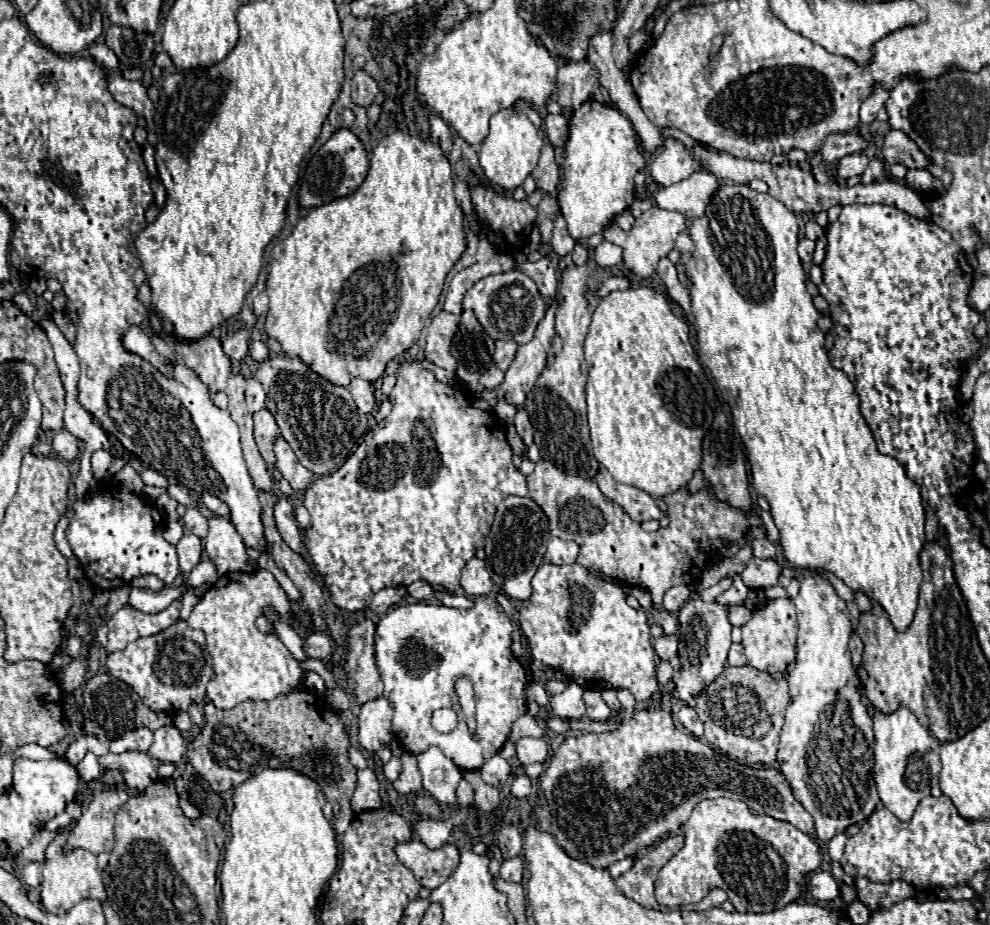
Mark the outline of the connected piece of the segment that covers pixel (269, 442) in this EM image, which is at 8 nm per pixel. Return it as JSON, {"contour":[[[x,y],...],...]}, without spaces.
{"contour":[[[260,409],[258,413],[254,413],[254,439],[260,449],[260,455],[268,465],[276,463],[276,455],[272,449],[278,439],[278,433],[278,425],[268,409]]]}

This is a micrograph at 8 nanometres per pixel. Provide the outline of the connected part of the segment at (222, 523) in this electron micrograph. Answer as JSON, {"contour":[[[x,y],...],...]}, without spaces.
{"contour":[[[212,515],[208,521],[210,521],[210,533],[204,541],[204,553],[208,561],[214,563],[218,575],[230,571],[254,571],[254,567],[246,563],[248,561],[246,547],[240,535],[236,533],[234,525],[230,523],[230,519]]]}

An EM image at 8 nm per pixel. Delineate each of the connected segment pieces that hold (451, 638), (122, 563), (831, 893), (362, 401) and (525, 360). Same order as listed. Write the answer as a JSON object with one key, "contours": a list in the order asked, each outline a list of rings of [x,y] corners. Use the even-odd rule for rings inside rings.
{"contours":[[[[482,595],[474,601],[476,607],[454,609],[438,603],[408,603],[392,607],[376,627],[376,663],[384,681],[384,697],[394,703],[392,731],[402,747],[410,753],[420,753],[424,747],[438,747],[446,757],[450,757],[462,771],[480,769],[486,759],[496,755],[510,735],[512,723],[526,713],[526,671],[512,655],[512,631],[514,625],[506,613],[498,607],[494,595]],[[458,675],[468,675],[474,683],[476,693],[476,735],[470,735],[466,727],[466,717],[460,711],[458,697],[454,693],[454,679]],[[452,707],[458,711],[458,729],[452,733],[436,733],[430,725],[434,709]]],[[[98,489],[96,493],[88,495],[86,499],[76,499],[72,511],[74,511],[74,515],[68,523],[66,539],[68,539],[74,555],[78,557],[82,571],[92,587],[102,589],[102,591],[112,591],[122,585],[128,585],[132,579],[142,577],[142,575],[156,575],[160,581],[170,585],[178,577],[180,567],[178,567],[176,547],[170,545],[162,537],[164,517],[154,501],[150,501],[142,495],[136,495],[136,493],[128,493],[124,489]]],[[[826,871],[812,873],[808,891],[818,901],[834,901],[840,895],[840,887],[838,887],[836,879],[832,877],[832,873],[826,873]]],[[[352,379],[350,385],[348,385],[348,391],[352,393],[356,405],[358,405],[358,411],[362,413],[370,413],[374,409],[374,387],[370,381],[364,381],[364,379]]],[[[548,309],[546,311],[546,315],[544,315],[544,319],[538,323],[538,327],[536,327],[536,335],[534,335],[534,339],[530,341],[530,343],[524,343],[524,345],[520,345],[518,347],[518,351],[516,351],[516,359],[512,361],[512,367],[506,371],[506,379],[504,379],[504,383],[498,387],[498,389],[492,389],[492,391],[484,391],[482,395],[476,395],[476,407],[480,407],[480,409],[492,409],[494,407],[494,403],[496,403],[496,397],[498,395],[502,395],[508,403],[512,403],[512,405],[522,405],[524,403],[524,399],[526,399],[526,393],[534,387],[534,383],[536,383],[536,379],[540,377],[540,373],[544,371],[544,367],[546,367],[546,355],[548,355],[548,351],[550,351],[550,341],[552,341],[552,337],[556,335],[556,331],[554,331],[554,309]]]]}

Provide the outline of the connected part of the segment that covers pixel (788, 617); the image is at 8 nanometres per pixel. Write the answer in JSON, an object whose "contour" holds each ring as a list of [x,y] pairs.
{"contour":[[[788,597],[766,601],[752,613],[750,621],[742,627],[742,647],[748,657],[748,665],[766,671],[770,675],[778,671],[784,673],[796,655],[796,633],[798,633],[798,621],[792,601]]]}

